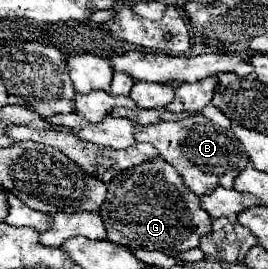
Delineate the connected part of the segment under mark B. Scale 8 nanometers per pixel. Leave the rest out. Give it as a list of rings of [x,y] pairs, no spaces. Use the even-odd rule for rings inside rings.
[[[193,114],[181,122],[159,122],[153,126],[139,126],[135,132],[137,142],[153,144],[165,162],[169,162],[185,180],[185,186],[197,196],[211,194],[215,186],[233,188],[237,174],[249,164],[245,148],[239,138],[225,128],[215,126],[203,114]]]

